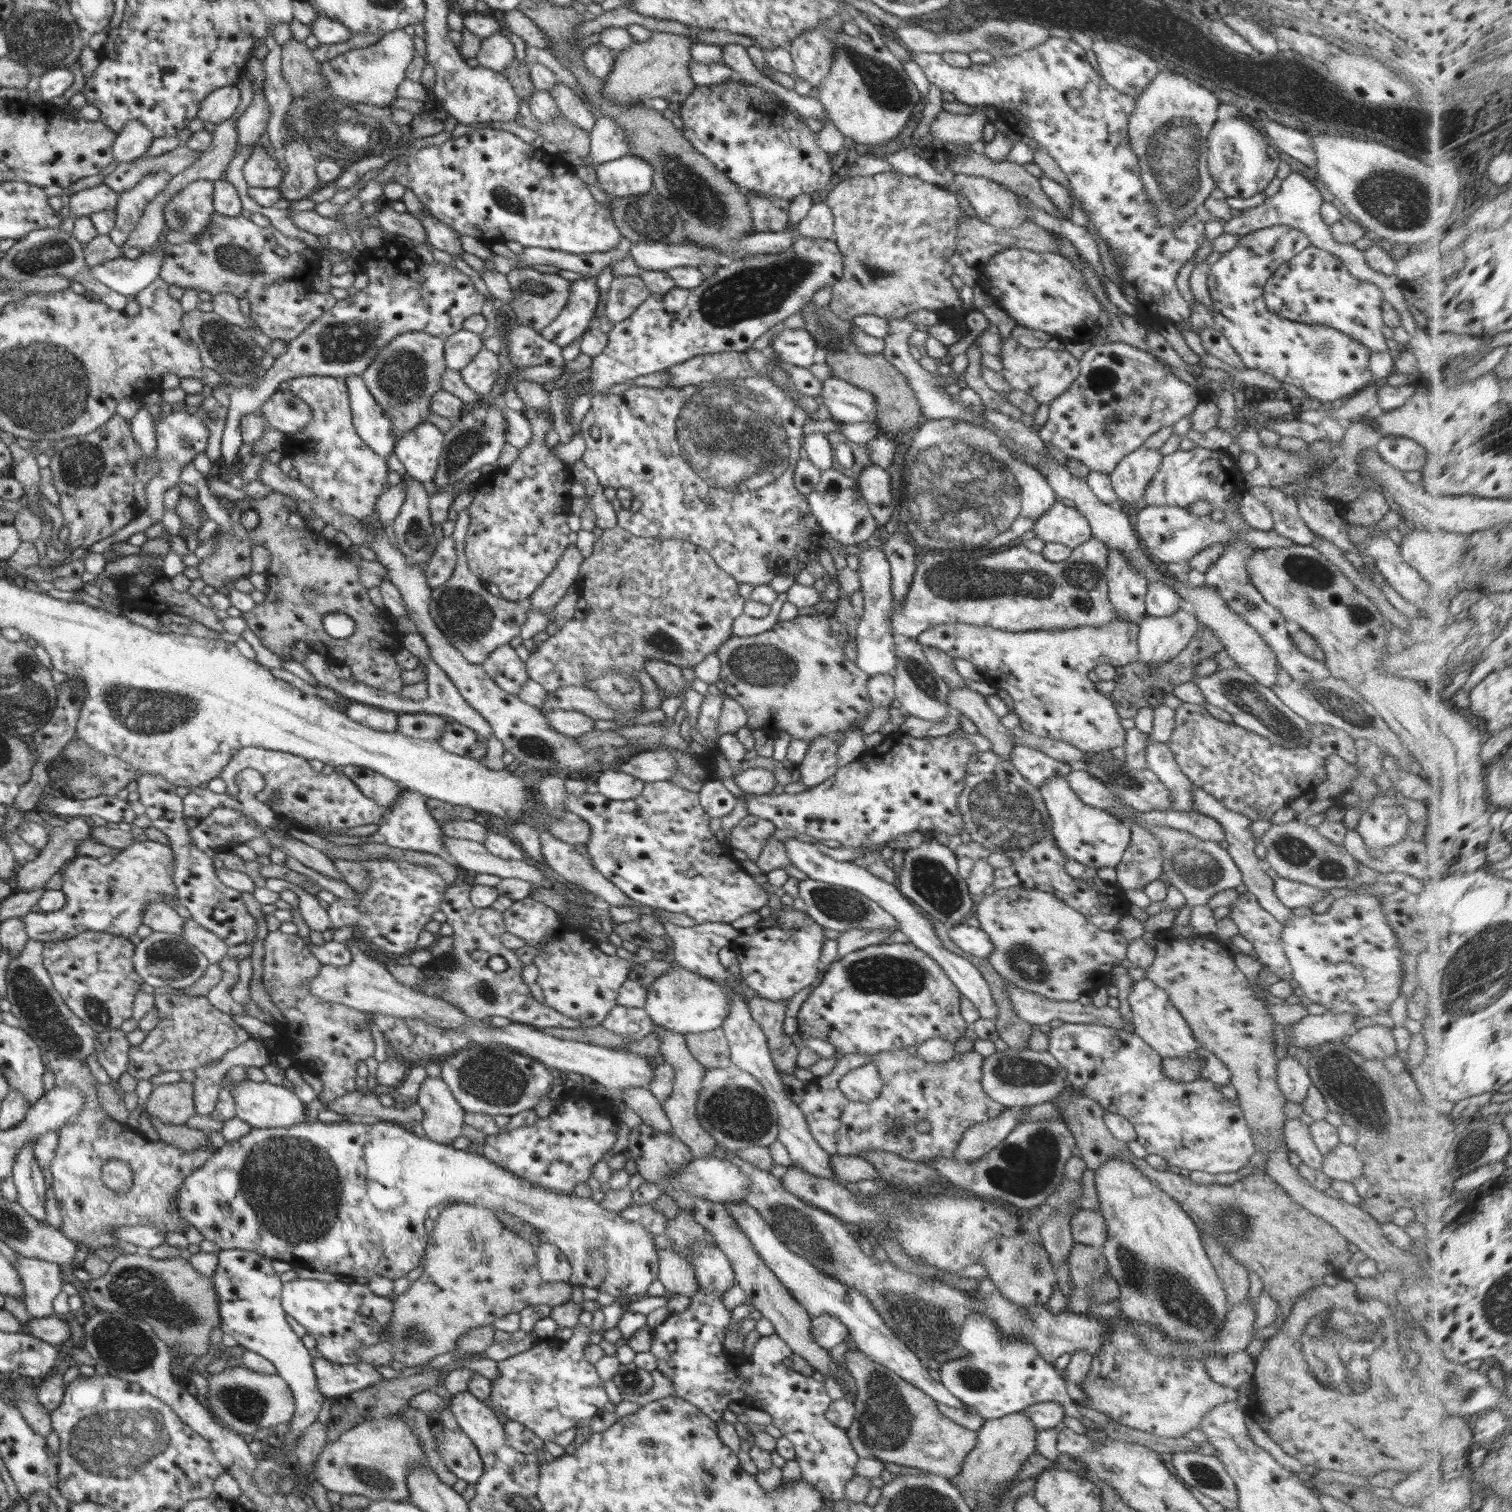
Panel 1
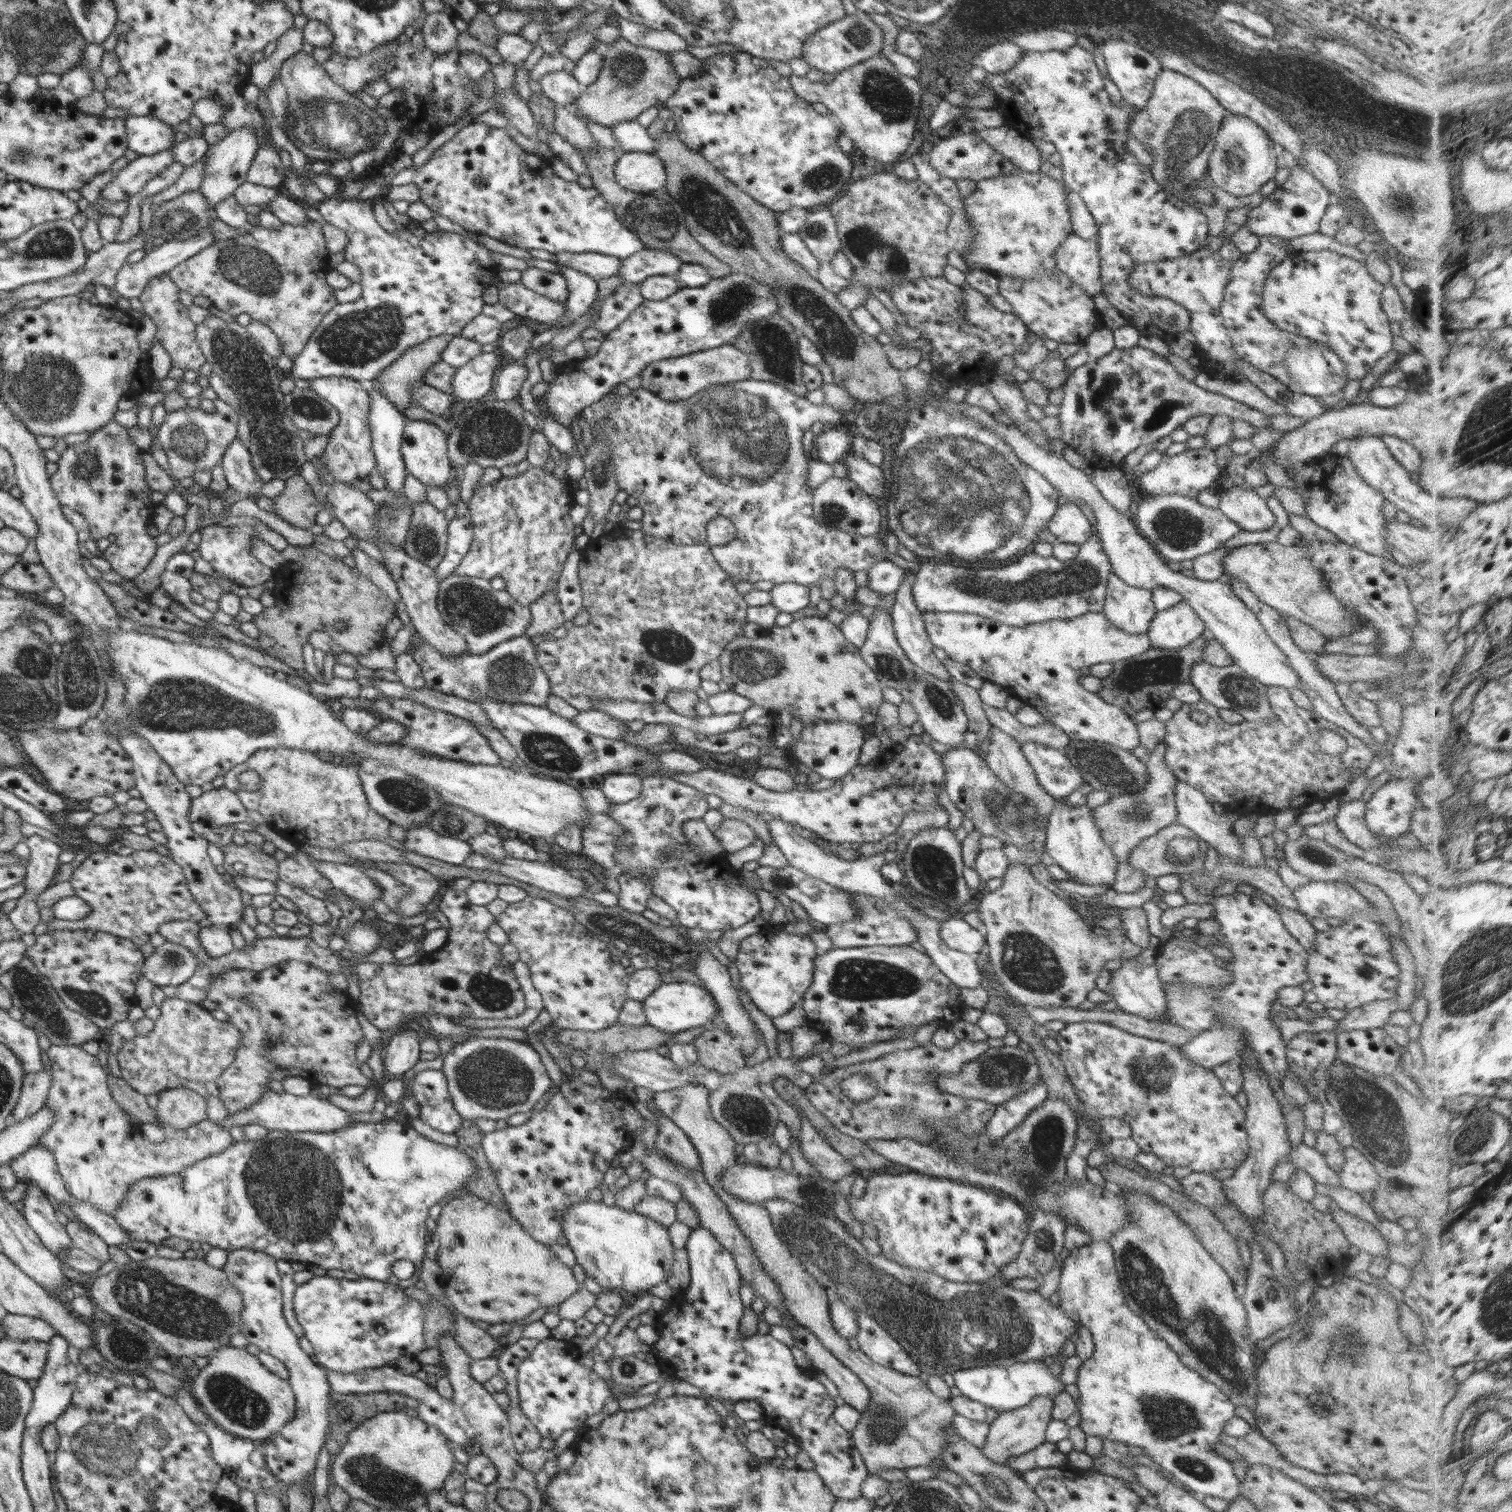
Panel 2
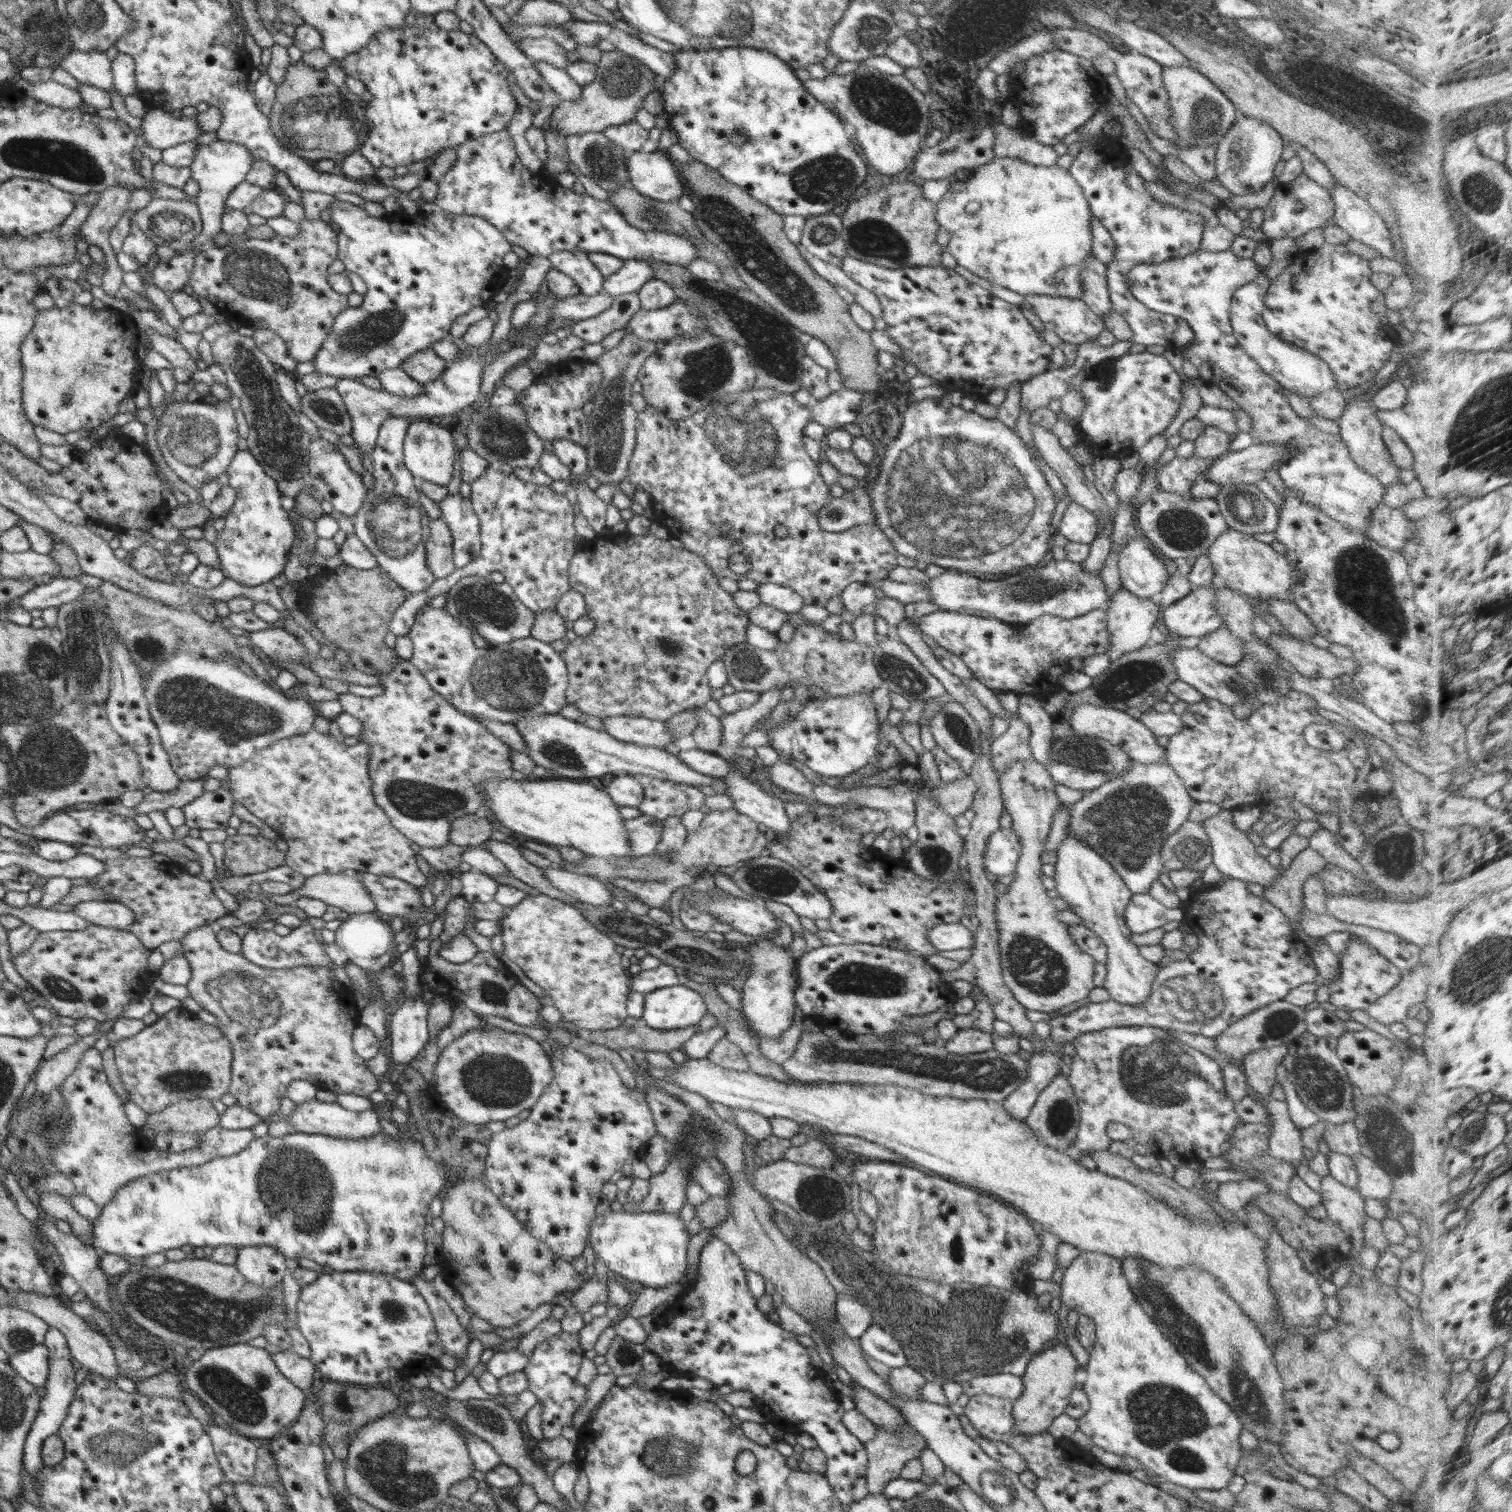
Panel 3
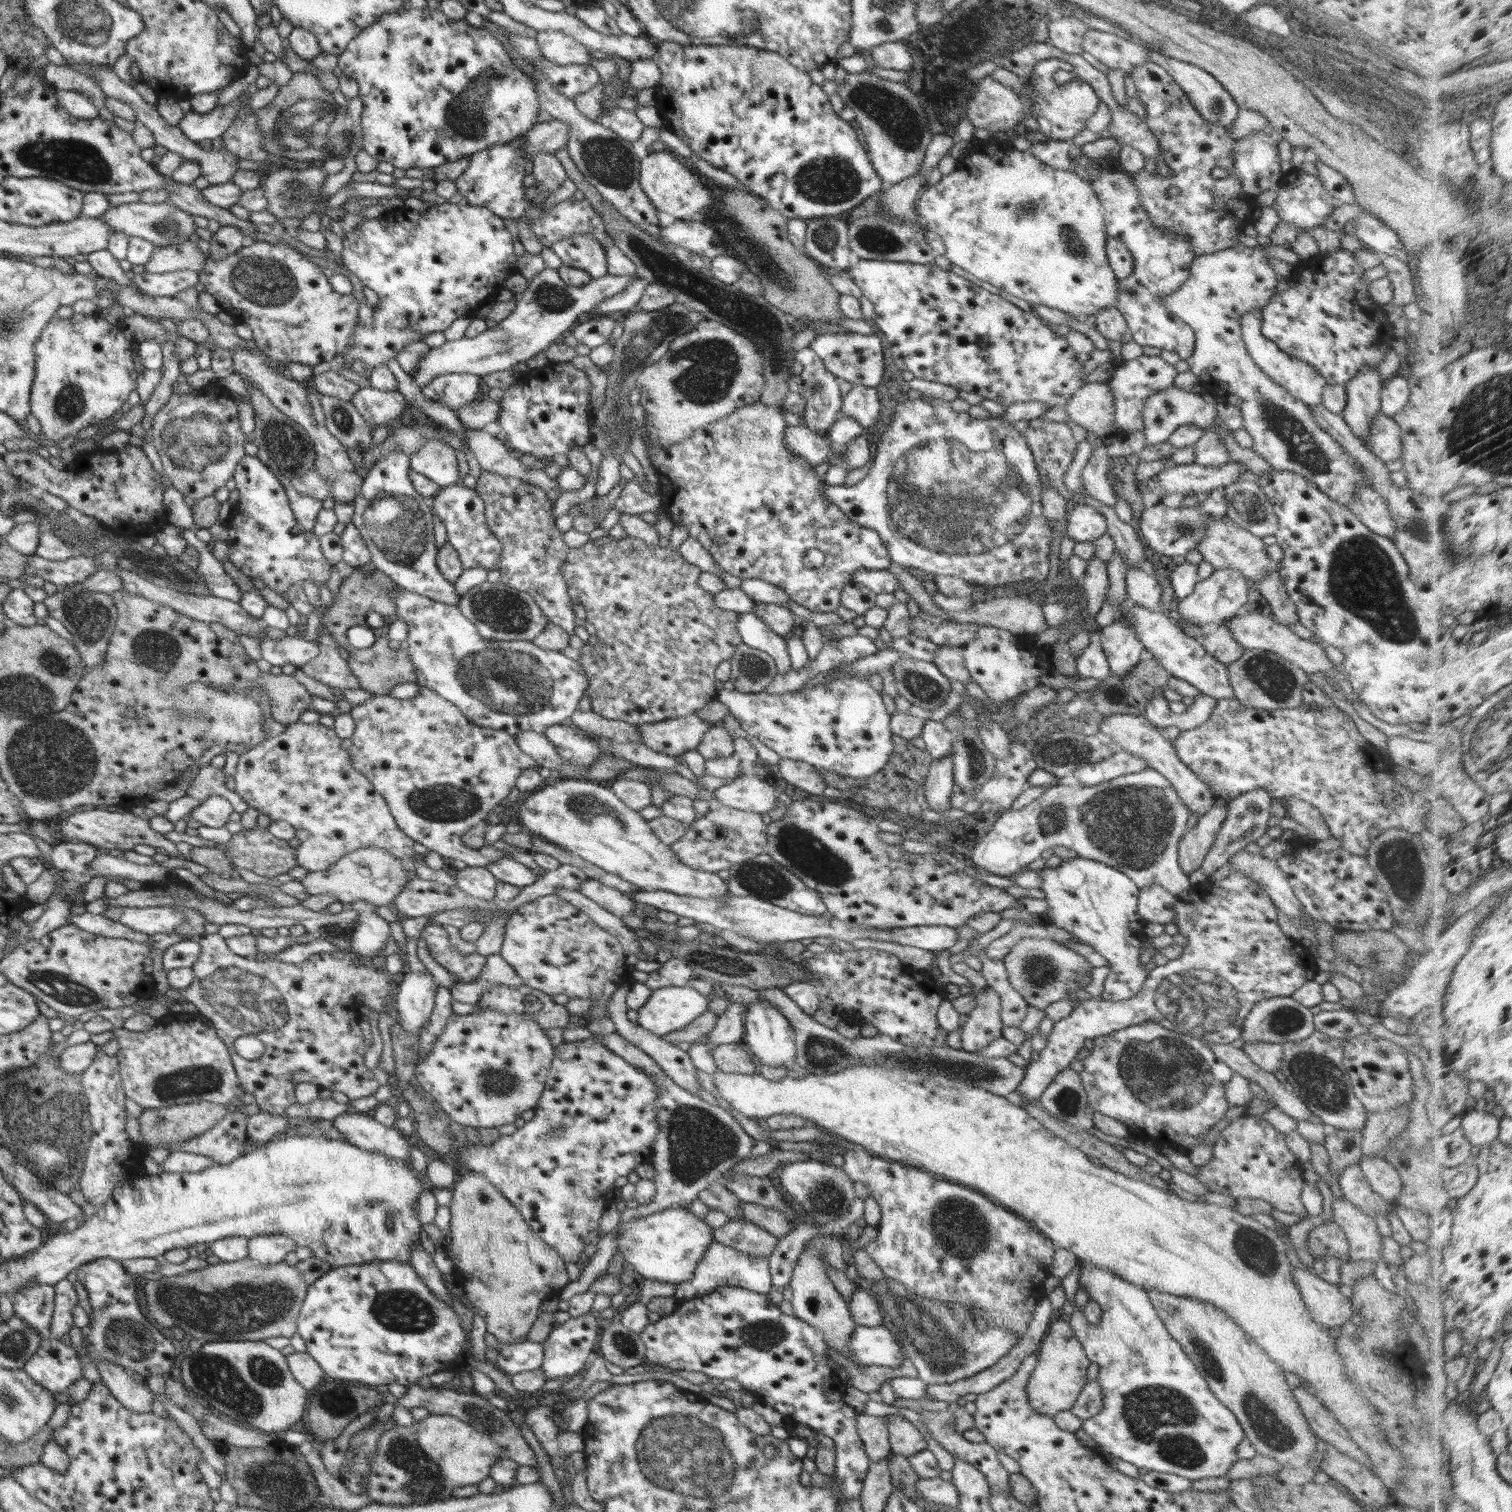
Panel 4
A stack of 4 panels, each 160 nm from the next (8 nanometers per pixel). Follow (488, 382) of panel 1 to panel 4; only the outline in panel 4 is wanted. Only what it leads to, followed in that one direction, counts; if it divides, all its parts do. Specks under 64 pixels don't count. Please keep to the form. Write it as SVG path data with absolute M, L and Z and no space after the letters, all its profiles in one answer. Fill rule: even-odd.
M444 374L434 376L434 379L420 389L422 396L456 411L468 403L474 403L482 388L482 378L474 374ZM359 388L352 399L352 404L370 430L375 426L382 425L391 431L390 423L396 418L403 416L403 412L408 405L406 397L397 390L377 390L374 388Z

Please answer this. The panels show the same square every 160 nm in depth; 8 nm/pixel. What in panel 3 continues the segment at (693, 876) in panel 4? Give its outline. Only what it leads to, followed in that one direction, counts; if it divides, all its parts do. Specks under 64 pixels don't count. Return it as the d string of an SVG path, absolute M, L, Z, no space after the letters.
M550 776L544 778L525 778L522 781L513 779L500 780L489 778L479 784L479 791L485 798L485 810L490 810L504 826L522 836L539 841L554 848L573 847L588 856L598 859L628 858L627 828L619 811L619 806L603 787L597 787L585 780L558 779Z

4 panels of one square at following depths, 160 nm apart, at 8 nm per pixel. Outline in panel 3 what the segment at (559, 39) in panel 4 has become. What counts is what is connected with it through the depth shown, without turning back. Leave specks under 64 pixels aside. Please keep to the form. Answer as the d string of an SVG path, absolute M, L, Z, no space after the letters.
M514 38L519 49L533 62L544 61L556 68L567 68L567 50L553 38Z

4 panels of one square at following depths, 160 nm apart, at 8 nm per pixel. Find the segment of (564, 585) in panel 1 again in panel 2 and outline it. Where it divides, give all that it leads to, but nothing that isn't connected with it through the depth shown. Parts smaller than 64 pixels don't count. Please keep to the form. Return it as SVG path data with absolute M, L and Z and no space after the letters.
M557 588L545 592L536 602L529 606L531 623L525 633L528 637L548 635L554 628L563 626L564 617L560 609Z

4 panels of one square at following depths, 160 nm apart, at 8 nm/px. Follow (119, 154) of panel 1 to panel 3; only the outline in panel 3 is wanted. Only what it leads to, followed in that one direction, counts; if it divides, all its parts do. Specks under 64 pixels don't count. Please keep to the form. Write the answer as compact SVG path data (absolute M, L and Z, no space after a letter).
M150 108L142 117L146 146L164 150L183 142L192 142L201 135L196 117L176 118L159 108Z

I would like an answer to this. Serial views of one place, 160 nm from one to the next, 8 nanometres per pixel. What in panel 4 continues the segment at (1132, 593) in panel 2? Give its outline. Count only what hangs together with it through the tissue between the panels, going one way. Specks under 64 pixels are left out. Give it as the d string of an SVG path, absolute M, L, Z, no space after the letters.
M1119 615L1114 622L1100 630L1100 644L1114 676L1124 676L1138 664L1144 644L1133 628Z

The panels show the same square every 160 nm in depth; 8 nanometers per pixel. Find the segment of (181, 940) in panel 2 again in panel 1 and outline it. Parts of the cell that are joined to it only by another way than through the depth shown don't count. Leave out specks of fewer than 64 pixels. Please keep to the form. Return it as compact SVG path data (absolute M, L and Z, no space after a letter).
M150 901L142 915L142 924L156 932L180 935L183 918L168 904L162 901Z

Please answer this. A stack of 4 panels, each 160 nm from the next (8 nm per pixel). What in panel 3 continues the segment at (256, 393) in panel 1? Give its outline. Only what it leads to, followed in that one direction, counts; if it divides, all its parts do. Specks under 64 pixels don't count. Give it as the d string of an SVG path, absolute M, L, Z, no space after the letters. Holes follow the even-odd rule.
M340 200L333 202L328 209L330 209L332 222L338 224L338 228L340 228L340 232L337 234L337 258L342 260L345 270L354 272L354 274L358 274L360 278L363 278L367 284L368 291L363 296L363 304L361 306L347 306L334 319L334 324L322 343L320 353L316 353L316 358L312 361L315 366L314 372L318 374L334 376L337 379L343 377L356 379L362 376L378 377L384 370L399 368L408 356L414 356L416 352L428 349L433 342L446 338L450 332L452 323L458 316L466 314L471 308L498 299L509 289L510 272L509 268L502 263L502 258L511 251L512 243L507 238L504 238L502 233L489 220L481 216L457 215L436 207L430 214L420 211L413 215L407 215L403 210L398 210L388 216L374 217L364 211L360 205ZM239 450L225 473L235 491L236 501L225 517L225 528L218 532L213 544L220 559L218 569L225 578L244 586L270 582L284 572L288 553L298 541L298 534L288 517L289 512L281 506L278 482L264 472L248 450Z

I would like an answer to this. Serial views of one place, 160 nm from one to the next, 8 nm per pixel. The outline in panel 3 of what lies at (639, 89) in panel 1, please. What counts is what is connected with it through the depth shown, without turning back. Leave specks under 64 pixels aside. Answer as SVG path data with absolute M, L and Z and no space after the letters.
M619 50L602 52L600 62L597 64L595 79L583 86L582 96L578 100L561 100L545 125L553 126L557 132L565 136L587 132L603 132L608 127L618 126L634 120L636 112L643 108L643 98L650 92L660 92L663 84L664 80L660 75L655 74L650 68L630 54Z

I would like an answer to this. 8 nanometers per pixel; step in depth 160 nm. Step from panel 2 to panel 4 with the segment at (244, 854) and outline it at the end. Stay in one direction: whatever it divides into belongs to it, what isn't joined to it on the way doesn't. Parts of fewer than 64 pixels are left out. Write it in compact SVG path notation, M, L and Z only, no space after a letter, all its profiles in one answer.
M259 825L234 834L224 854L234 868L250 870L262 877L286 874L298 866L296 850L288 845L287 838L273 836Z

